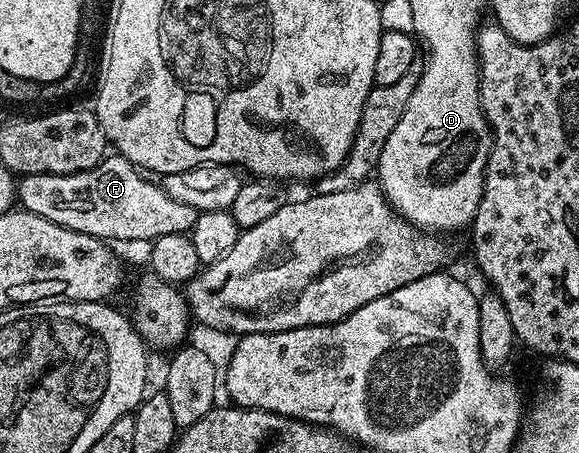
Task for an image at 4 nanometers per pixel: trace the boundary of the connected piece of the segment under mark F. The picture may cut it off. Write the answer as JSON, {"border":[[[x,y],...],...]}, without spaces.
{"border":[[[111,154],[84,172],[23,176],[17,184],[17,200],[24,212],[49,218],[57,226],[96,236],[104,242],[115,239],[150,242],[165,238],[165,234],[190,233],[198,220],[198,210],[177,202],[177,198],[169,198],[163,187],[151,180],[154,179],[145,178],[124,156]]]}

